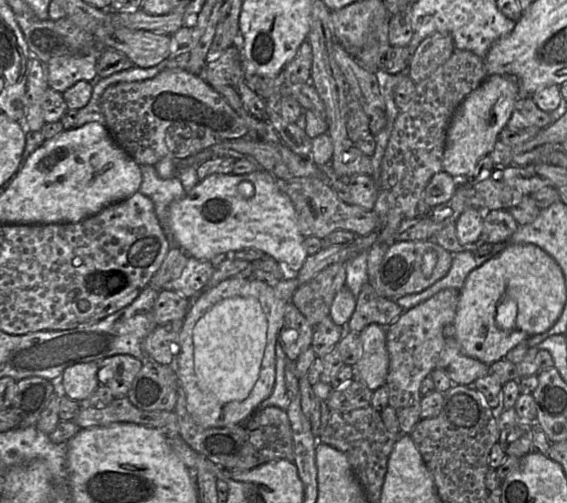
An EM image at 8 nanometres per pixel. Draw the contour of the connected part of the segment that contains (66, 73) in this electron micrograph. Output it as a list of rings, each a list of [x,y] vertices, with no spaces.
[[[100,51],[85,55],[63,55],[45,63],[50,88],[63,93],[78,81],[96,82],[96,64]]]

